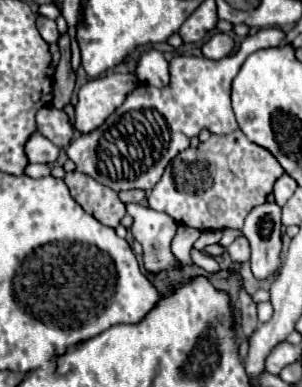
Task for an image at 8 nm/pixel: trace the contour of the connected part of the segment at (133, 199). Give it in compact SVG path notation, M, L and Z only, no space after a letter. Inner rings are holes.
M131 189L131 191L121 191L119 199L123 203L143 203L145 201L145 193L141 189Z

